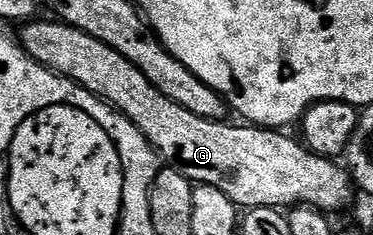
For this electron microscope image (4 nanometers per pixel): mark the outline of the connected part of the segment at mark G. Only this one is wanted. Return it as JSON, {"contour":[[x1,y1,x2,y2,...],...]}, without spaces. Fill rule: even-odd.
{"contour":[[60,19,53,21,30,20,22,24,19,44,26,55,35,59,45,69,58,73,68,81,81,85,91,91,99,100,107,102,113,109,119,110,131,123,143,131,143,135,153,145,153,150,166,166,178,169,185,178,194,183,219,187,227,199,231,199,242,210,272,209,274,207,313,206,314,209,330,211,329,209,345,209,353,201,355,186,348,168,342,167,336,160,320,157,305,148,300,140,288,137,288,132,264,127,254,127,248,123,229,125,225,121,208,121,199,118,172,102,166,95,156,89,143,71,135,64,128,62,117,50,113,50,107,43,95,39,87,31,79,30,75,26,66,25]]}

